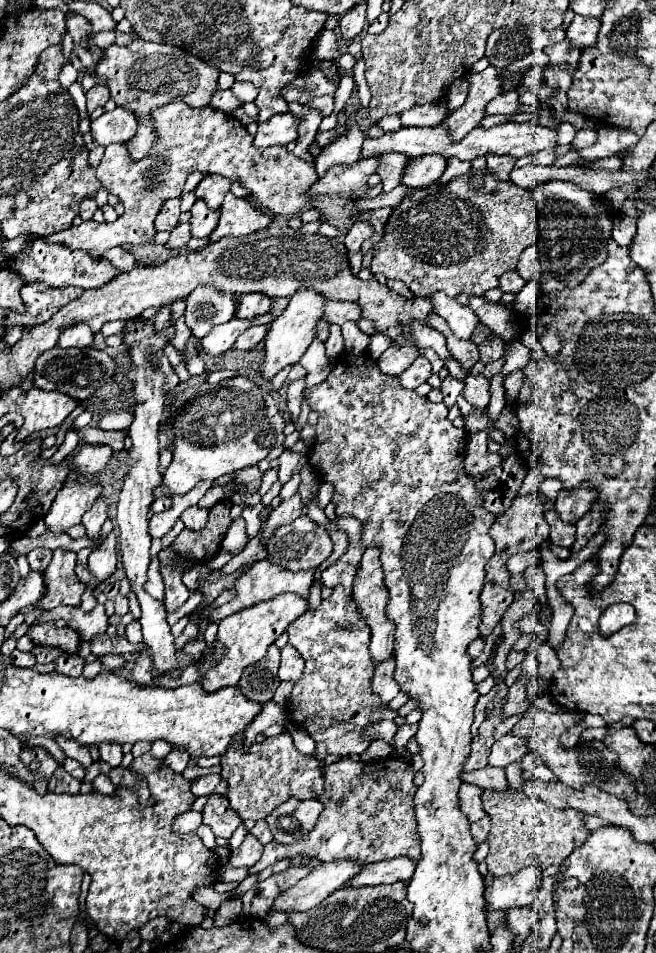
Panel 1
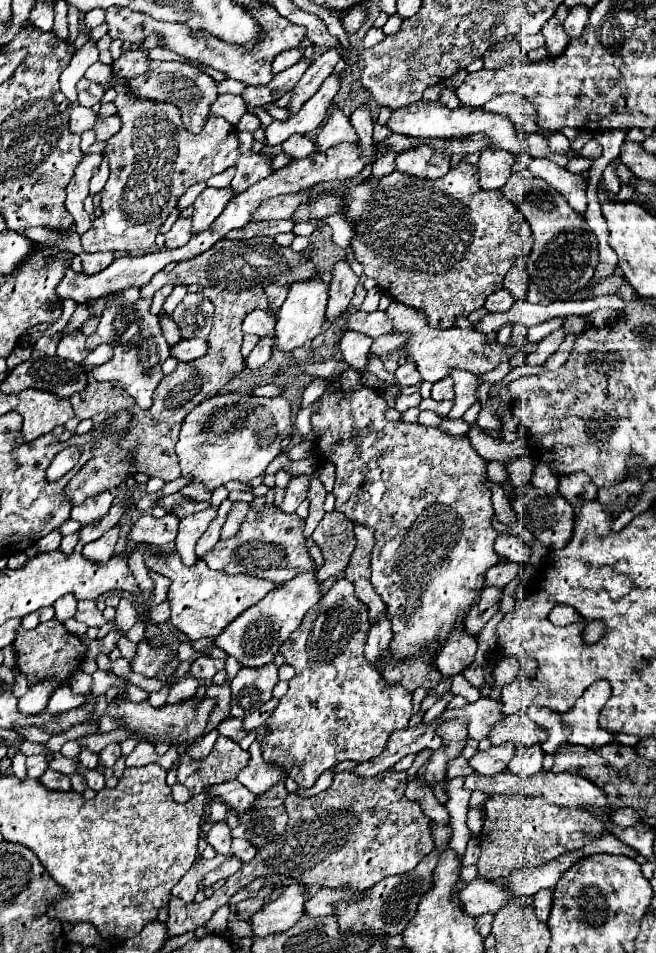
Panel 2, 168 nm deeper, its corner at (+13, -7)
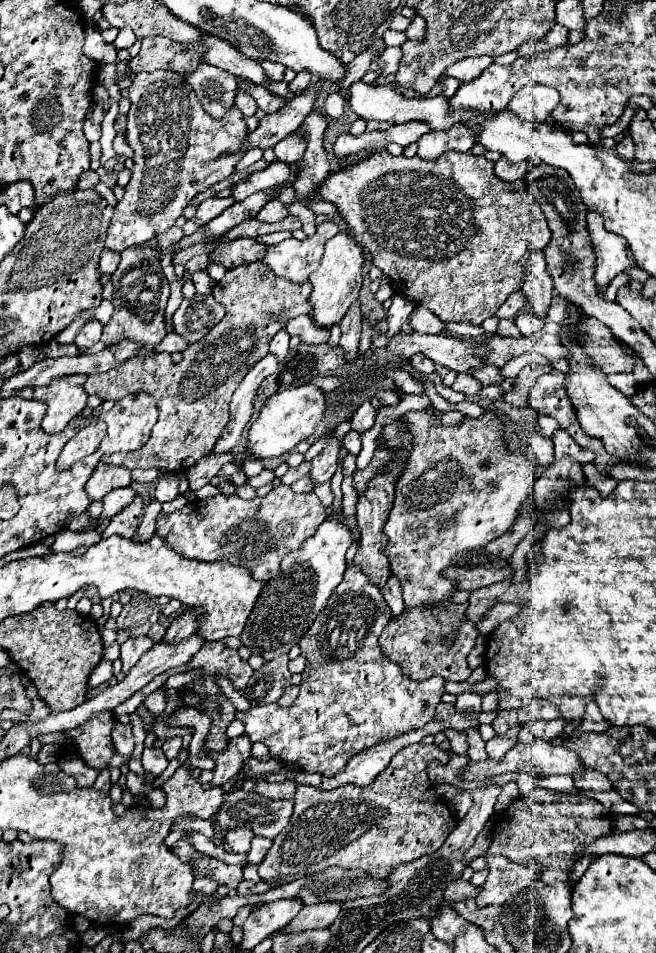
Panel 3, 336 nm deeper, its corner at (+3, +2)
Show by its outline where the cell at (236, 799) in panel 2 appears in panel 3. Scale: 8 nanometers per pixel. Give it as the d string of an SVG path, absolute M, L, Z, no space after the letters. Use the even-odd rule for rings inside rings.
M257 781L255 791L269 797L269 799L293 799L295 797L295 783L293 781L285 781L285 783Z

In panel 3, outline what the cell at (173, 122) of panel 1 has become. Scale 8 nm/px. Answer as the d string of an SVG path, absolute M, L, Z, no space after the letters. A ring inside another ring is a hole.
M175 71L137 73L129 87L129 99L127 143L135 151L135 165L105 241L107 249L117 253L165 233L197 193L227 179L243 155L239 147L247 137L245 119L237 107L227 111L225 117L213 119L203 111L185 77Z

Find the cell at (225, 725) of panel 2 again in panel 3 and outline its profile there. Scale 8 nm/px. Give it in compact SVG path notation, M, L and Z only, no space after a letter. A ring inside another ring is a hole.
M349 565L345 569L343 581L335 587L325 609L317 615L315 623L299 641L301 655L307 659L303 681L299 685L299 697L289 707L269 703L265 707L251 707L249 711L237 713L237 719L245 723L247 737L253 743L265 743L271 755L281 761L293 763L309 773L333 777L347 765L347 761L353 755L381 741L393 739L401 733L425 725L433 717L435 707L439 705L441 695L445 693L445 681L441 677L431 677L421 683L413 681L409 677L403 677L397 663L383 657L379 647L379 635L383 627L389 623L389 619L391 609L383 599L381 589L367 581L367 575L361 571L361 567Z

